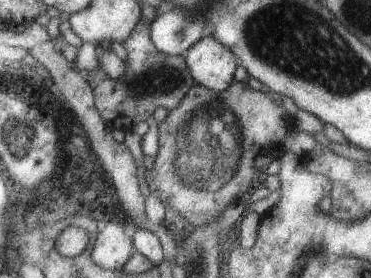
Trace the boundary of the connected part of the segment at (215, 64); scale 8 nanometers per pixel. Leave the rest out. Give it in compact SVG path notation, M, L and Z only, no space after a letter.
M211 33L188 50L186 59L197 83L218 91L233 86L241 65L236 52Z

